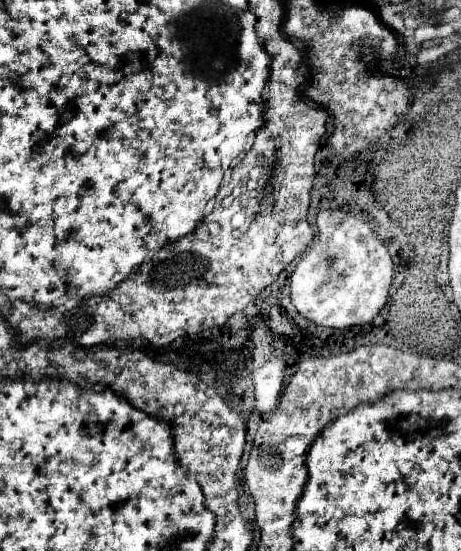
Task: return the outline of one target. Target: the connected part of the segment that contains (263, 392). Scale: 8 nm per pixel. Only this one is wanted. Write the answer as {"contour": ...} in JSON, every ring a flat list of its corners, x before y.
{"contour":[[274,358,254,372,256,386,256,412,270,412,278,404,278,396,284,384,284,360]]}

